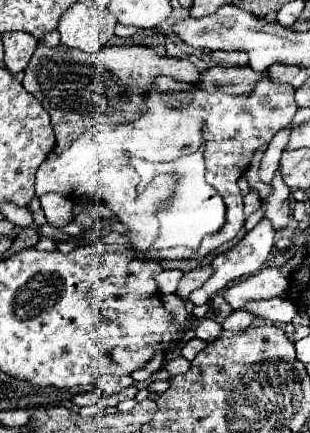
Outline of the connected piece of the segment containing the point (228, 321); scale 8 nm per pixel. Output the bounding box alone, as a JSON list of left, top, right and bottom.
[222,311,254,333]

